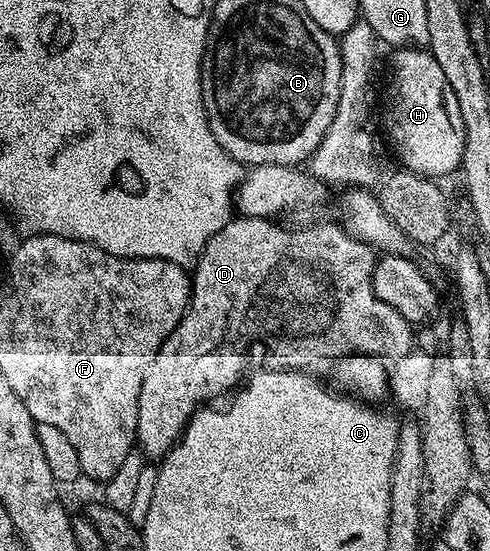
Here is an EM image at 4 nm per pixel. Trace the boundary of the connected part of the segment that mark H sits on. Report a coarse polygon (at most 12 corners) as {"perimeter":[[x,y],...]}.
{"perimeter":[[429,50],[393,52],[386,131],[405,170],[459,170],[464,117]]}

